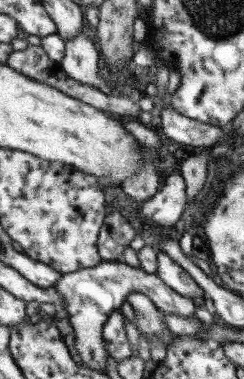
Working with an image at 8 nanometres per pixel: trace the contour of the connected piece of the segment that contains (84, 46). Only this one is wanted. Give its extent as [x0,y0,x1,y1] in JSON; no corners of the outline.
[61,33,114,97]

